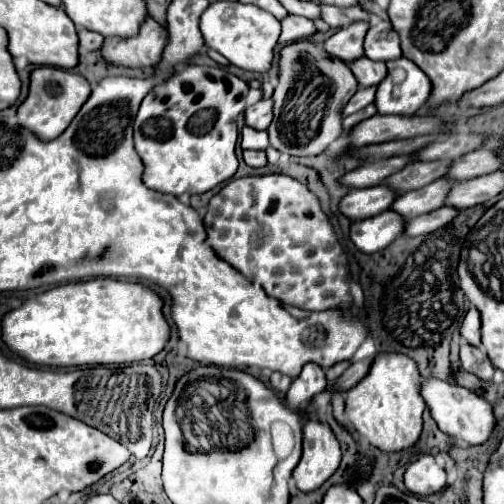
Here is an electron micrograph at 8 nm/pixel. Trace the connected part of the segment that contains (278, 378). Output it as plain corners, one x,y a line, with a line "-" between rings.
271,373
271,385
277,389
277,391
281,391
281,393
285,393
287,389
289,389
289,385
291,385
291,381
293,379
289,379
287,375
283,375
283,373

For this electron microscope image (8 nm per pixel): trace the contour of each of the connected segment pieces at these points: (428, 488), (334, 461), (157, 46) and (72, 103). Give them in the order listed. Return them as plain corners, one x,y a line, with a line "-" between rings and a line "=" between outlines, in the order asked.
421,455
405,471
405,487
413,495
431,495
445,487
445,469
437,465
433,455
=
307,419
303,427
303,457
293,469
297,489
313,491
321,487
339,467
341,447
329,423
=
147,17
137,37
105,39
101,51
103,51
103,57
115,65
147,67
161,61
165,39
167,39
167,31
163,31
159,23
=
39,67
31,73
31,87
27,99
17,109
17,125
29,129
41,141
53,141
79,113
81,105
91,93
89,83
75,73
61,71
57,67

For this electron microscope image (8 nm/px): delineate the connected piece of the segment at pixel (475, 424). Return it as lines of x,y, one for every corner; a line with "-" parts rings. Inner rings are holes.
423,379
423,389
421,389
421,395
427,403
427,407
431,409
431,417
437,421
439,429
455,439
459,439
463,445
483,445
489,441
493,429
495,429
495,415
493,415
493,405
465,389
465,387
459,387
459,385
451,385
451,383
445,383
445,381
439,381
439,379

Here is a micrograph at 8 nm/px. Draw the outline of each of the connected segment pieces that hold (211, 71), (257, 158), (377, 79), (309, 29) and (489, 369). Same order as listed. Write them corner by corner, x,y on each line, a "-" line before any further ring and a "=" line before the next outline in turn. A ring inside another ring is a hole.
185,65
171,71
163,83
155,85
145,95
133,123
135,149
145,163
143,181
147,187
179,197
185,191
211,191
219,183
231,179
239,167
235,155
239,135
237,117
247,107
247,93
249,85
245,81
221,67
207,65
-
205,109
213,109
217,113
213,127
205,129
205,133
193,131
189,127
193,115
=
243,151
243,159
249,167
265,167
267,165
265,151
=
365,57
351,63
351,71
353,71
353,75
355,75
355,79
359,81
361,87
379,85
387,77
385,63
375,63
375,61
365,59
=
287,15
287,19
283,19
281,25
283,25
283,31
281,31
279,47
291,45
291,43
301,41
301,39
309,39
317,33
313,21
305,19
305,17
297,17
297,15
=
467,341
461,343
461,365
465,371
469,371
469,373
473,373
485,381
491,381
493,371
495,371
495,367
487,359
487,355
479,347
469,345

